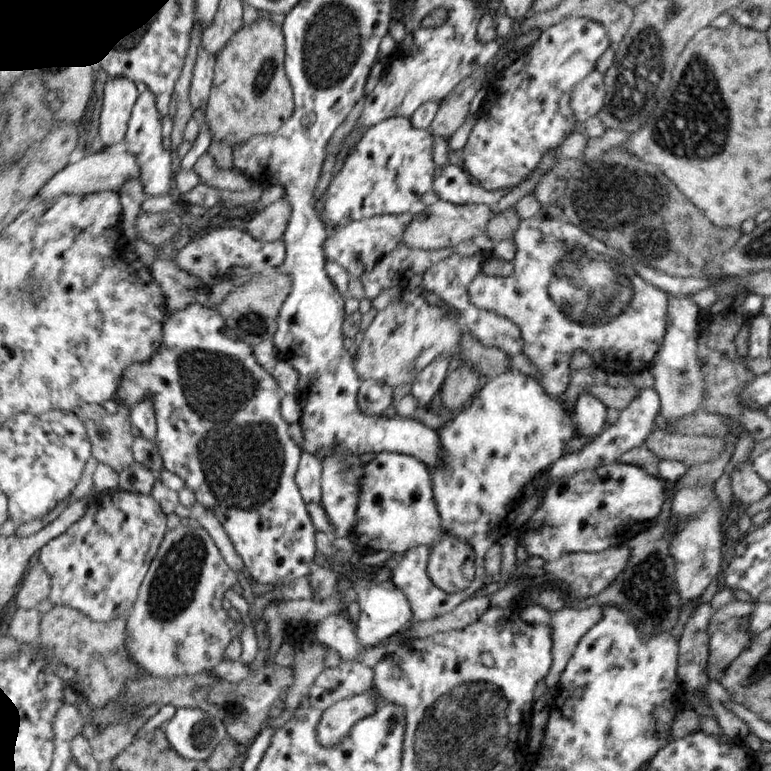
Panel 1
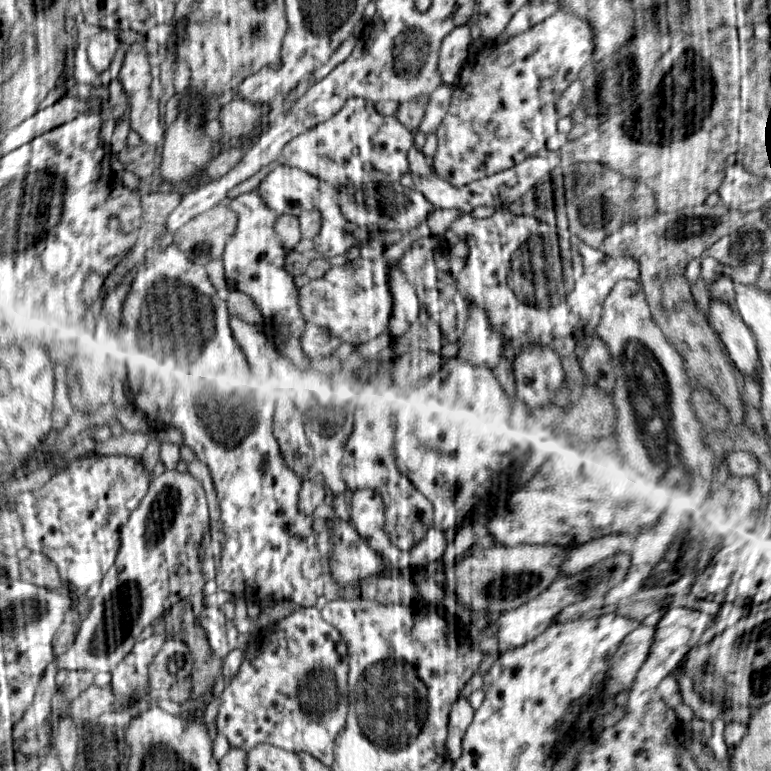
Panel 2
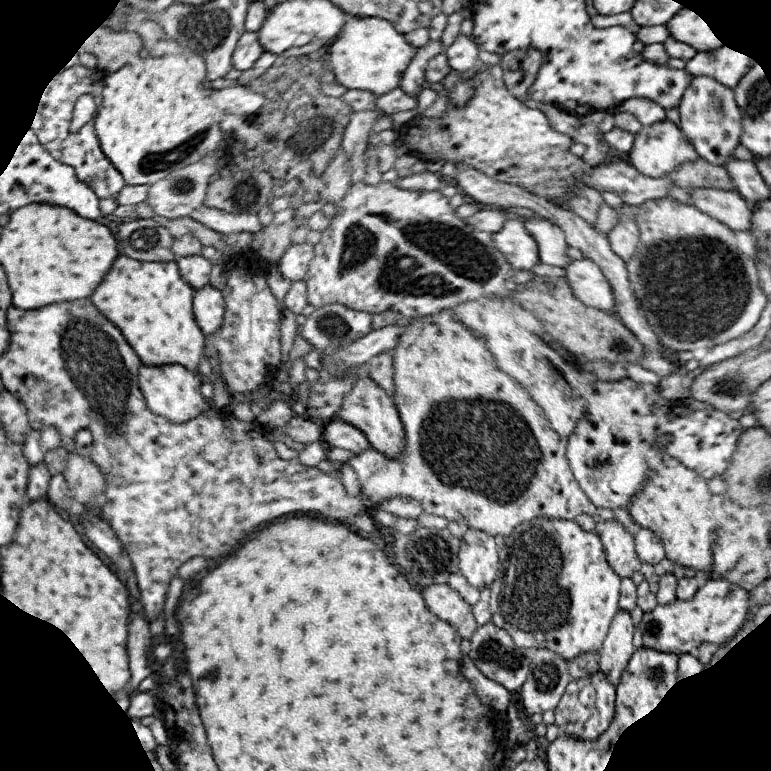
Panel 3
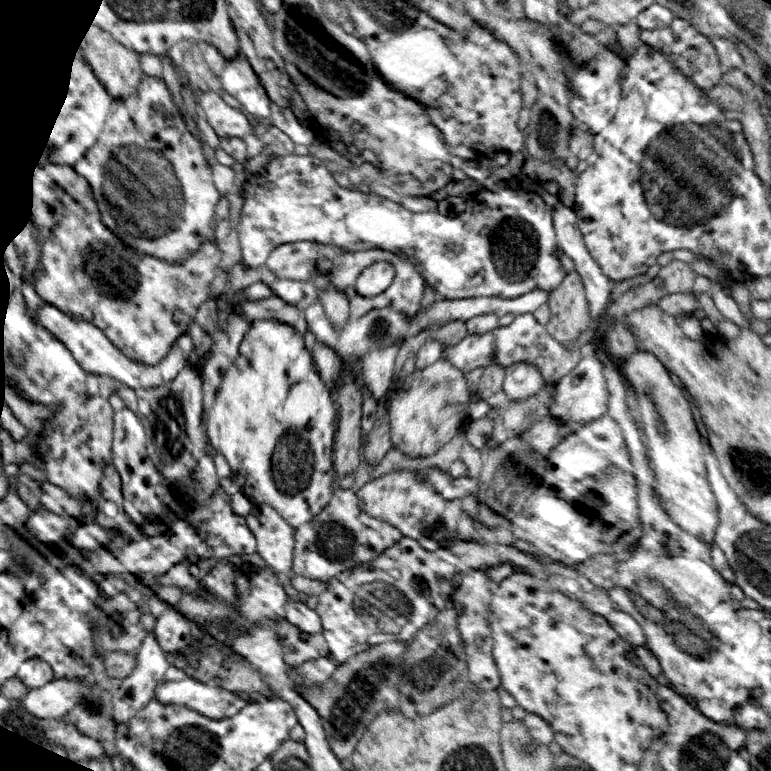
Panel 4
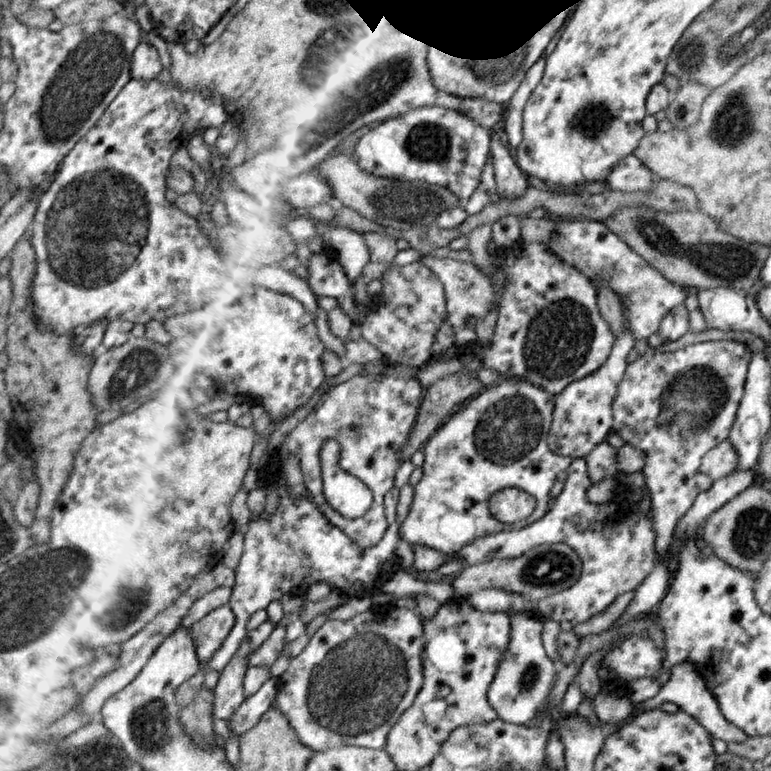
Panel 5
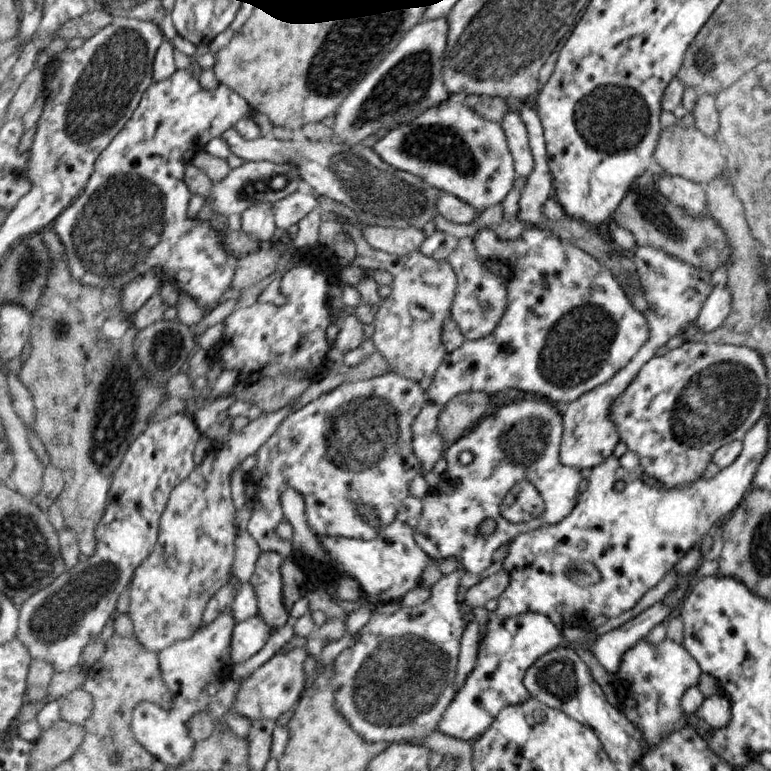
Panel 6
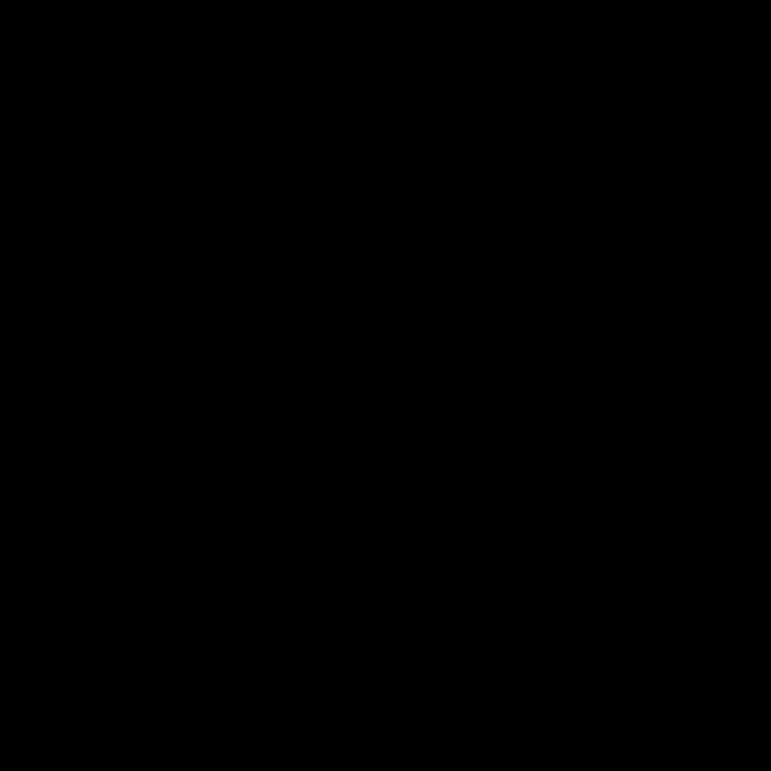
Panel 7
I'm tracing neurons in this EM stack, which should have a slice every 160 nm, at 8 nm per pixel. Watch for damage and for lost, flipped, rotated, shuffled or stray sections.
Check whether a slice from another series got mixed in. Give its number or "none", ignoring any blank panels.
3

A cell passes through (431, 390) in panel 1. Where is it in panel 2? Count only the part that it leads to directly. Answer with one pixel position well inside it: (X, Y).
(409, 306)

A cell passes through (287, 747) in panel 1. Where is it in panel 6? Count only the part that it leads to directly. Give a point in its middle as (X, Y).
(397, 682)

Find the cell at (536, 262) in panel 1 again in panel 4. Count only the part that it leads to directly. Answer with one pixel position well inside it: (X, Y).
(381, 600)

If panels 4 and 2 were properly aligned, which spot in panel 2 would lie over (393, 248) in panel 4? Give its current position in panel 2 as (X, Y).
(262, 454)

